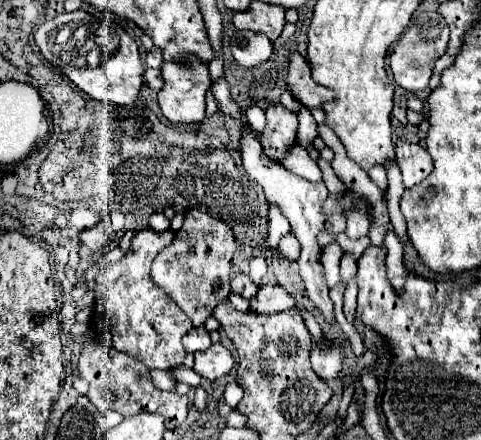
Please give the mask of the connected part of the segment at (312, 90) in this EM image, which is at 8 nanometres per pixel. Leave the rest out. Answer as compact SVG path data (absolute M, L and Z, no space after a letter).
M300 54L292 56L286 82L292 96L298 98L306 108L322 108L322 104L326 104L326 100L334 96L334 92L314 82L314 78L310 76L310 68Z

